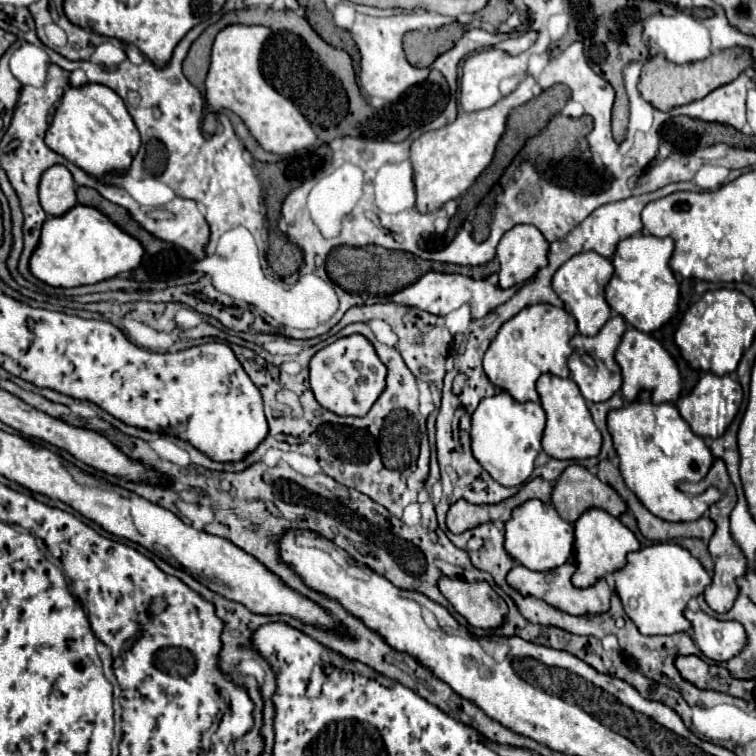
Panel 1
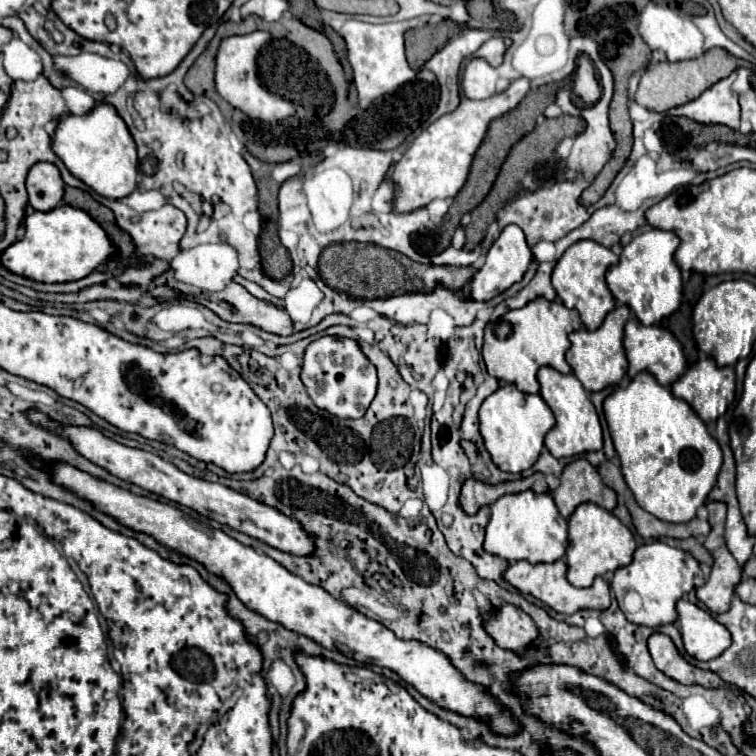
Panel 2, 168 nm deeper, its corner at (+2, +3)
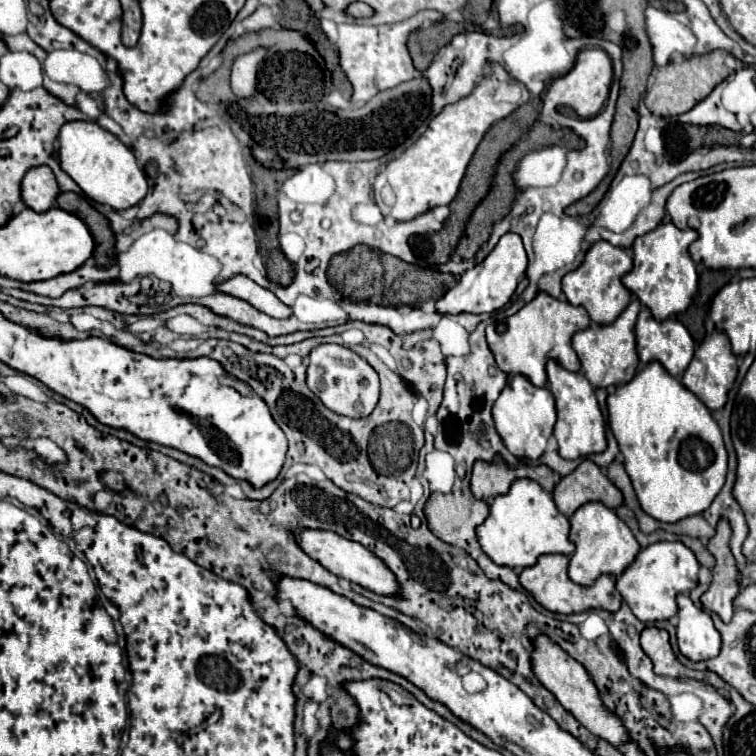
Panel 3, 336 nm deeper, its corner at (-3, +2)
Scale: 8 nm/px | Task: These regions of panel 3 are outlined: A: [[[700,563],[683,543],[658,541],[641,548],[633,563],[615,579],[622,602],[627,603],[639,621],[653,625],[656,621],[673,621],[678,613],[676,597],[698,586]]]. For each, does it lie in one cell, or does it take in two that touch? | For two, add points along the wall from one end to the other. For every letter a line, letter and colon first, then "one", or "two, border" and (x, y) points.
A: one

